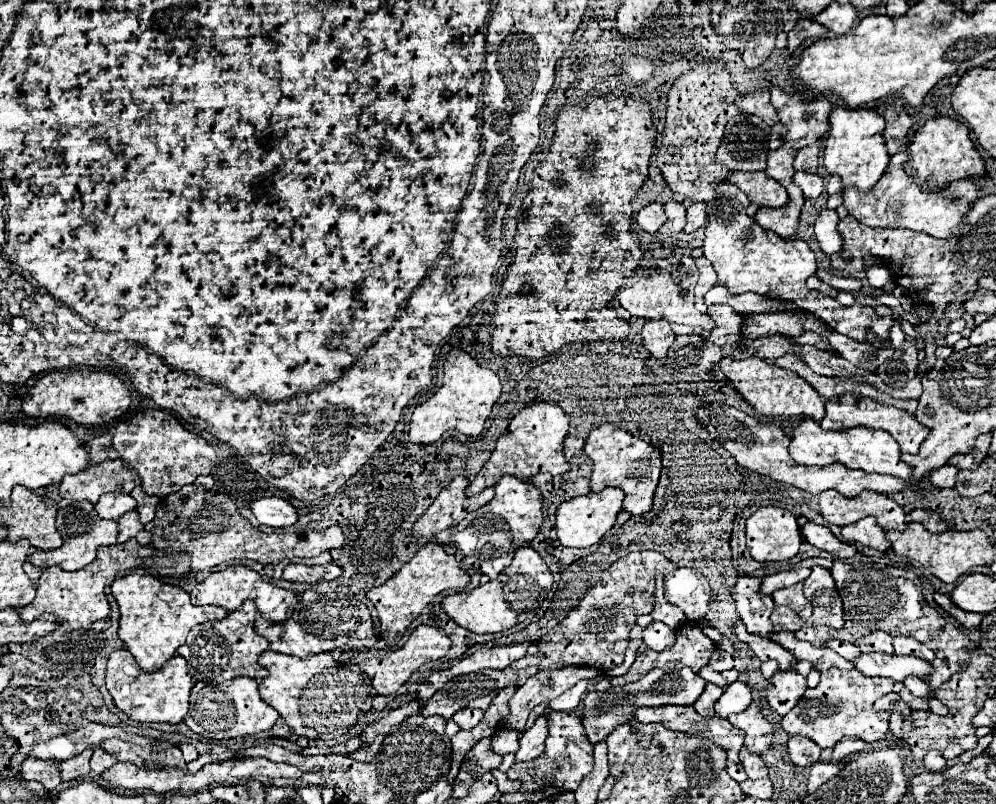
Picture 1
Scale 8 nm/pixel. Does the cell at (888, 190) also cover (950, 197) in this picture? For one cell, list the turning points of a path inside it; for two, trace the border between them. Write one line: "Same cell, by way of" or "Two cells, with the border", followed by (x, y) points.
Same cell, by way of (897, 208)

